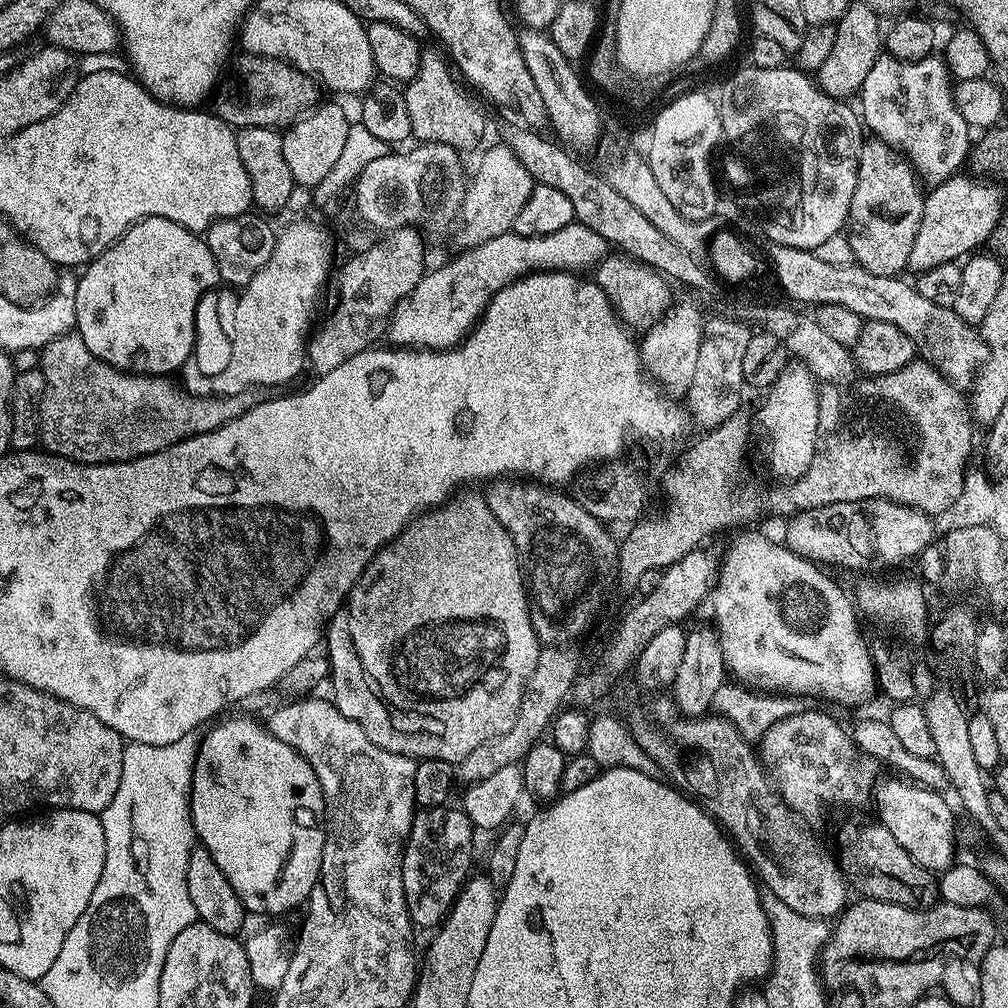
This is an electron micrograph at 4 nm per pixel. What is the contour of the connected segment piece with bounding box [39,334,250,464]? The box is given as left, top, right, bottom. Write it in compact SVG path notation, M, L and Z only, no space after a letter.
M69 334L54 338L45 345L40 352L39 369L44 374L44 380L48 383L48 389L44 391L44 397L40 403L40 438L39 443L53 456L64 456L68 460L77 460L79 464L123 464L125 460L137 460L139 456L149 456L155 452L161 452L163 448L174 446L178 442L188 440L198 434L212 432L223 424L229 424L231 420L237 420L246 409L250 407L250 400L247 395L239 396L194 396L185 394L179 387L171 384L171 379L163 375L141 374L139 372L125 372L123 368L116 368L106 361L97 359L91 349L88 348L83 337L79 334Z

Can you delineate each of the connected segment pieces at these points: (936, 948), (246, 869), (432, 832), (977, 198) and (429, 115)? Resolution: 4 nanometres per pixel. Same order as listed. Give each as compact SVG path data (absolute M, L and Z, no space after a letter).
M860 898L849 903L835 926L831 929L826 945L824 945L819 959L819 971L825 985L830 986L830 962L846 958L846 954L882 954L890 956L890 962L904 962L906 954L914 950L914 960L922 958L934 958L940 954L942 948L946 948L946 938L966 940L970 944L970 934L976 934L978 946L984 946L986 951L997 943L996 924L988 913L987 907L967 908L966 906L954 906L937 902L931 906L919 908L907 908L890 902L873 900L871 898Z
M235 715L230 717L229 720L221 719L216 722L221 722L221 724L213 723L207 729L209 732L203 733L200 749L196 755L196 764L192 767L192 787L190 789L192 829L196 831L197 841L214 858L218 870L222 870L222 874L226 874L230 886L234 886L234 890L240 895L245 913L257 912L260 916L270 916L266 918L280 918L283 912L288 912L291 908L298 907L299 904L301 907L307 901L314 890L316 879L320 876L324 830L318 822L323 821L324 818L324 791L310 766L310 762L303 754L296 752L290 746L286 746L286 742L278 742L278 738L274 738L274 734L270 734L267 727L259 719L253 718L251 715Z
M459 807L425 808L412 820L402 858L402 886L406 894L408 917L417 929L435 929L447 916L472 868L474 829Z
M972 174L964 175L951 176L925 195L918 238L914 238L914 246L908 255L908 268L914 270L913 273L919 274L934 266L951 264L983 249L998 226L1000 216L1006 211L1003 190L991 184L996 182Z
M421 51L418 74L414 74L414 78L407 81L403 89L406 107L410 110L412 136L420 142L446 144L457 150L479 149L480 139L484 136L481 101L461 83L449 57L443 51L440 52Z

